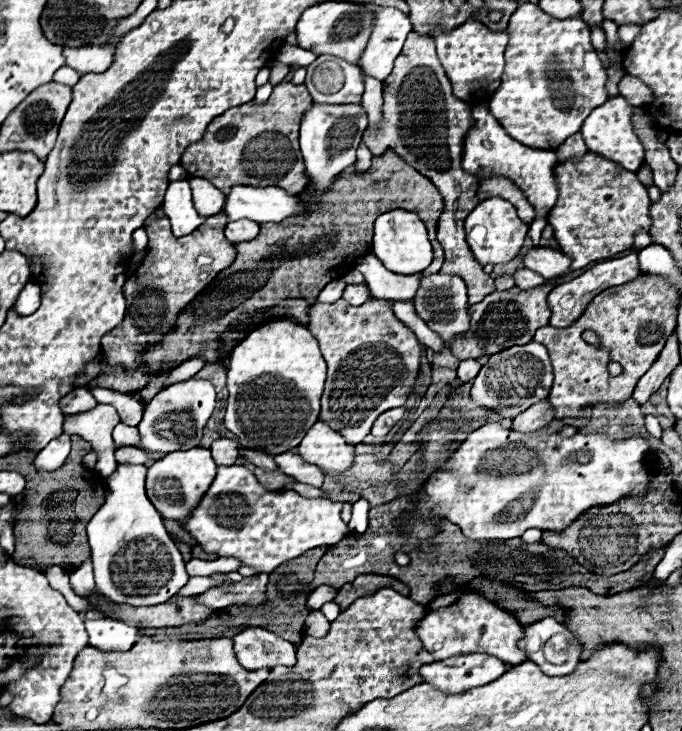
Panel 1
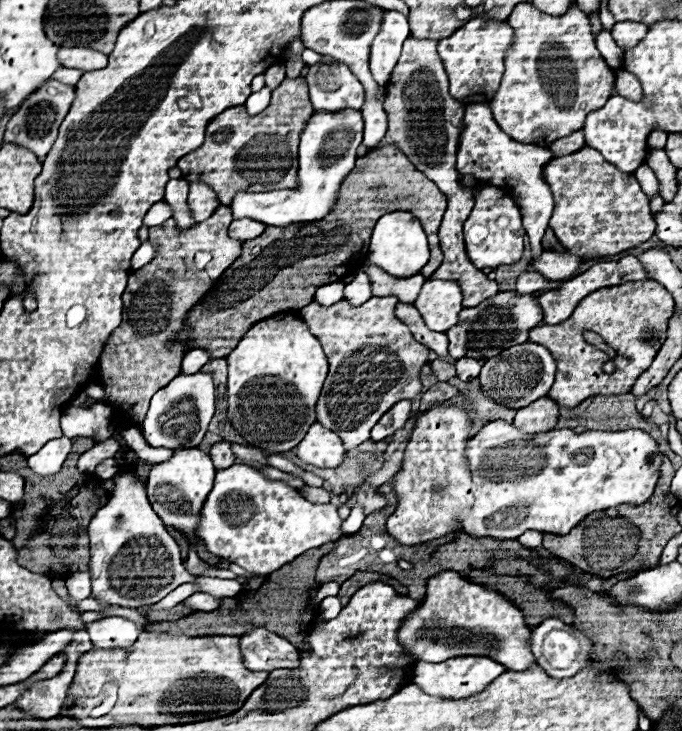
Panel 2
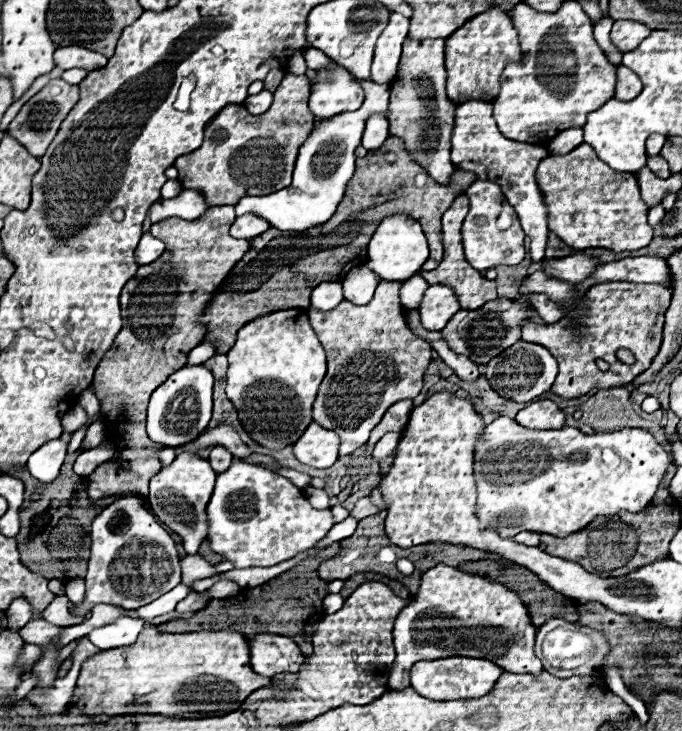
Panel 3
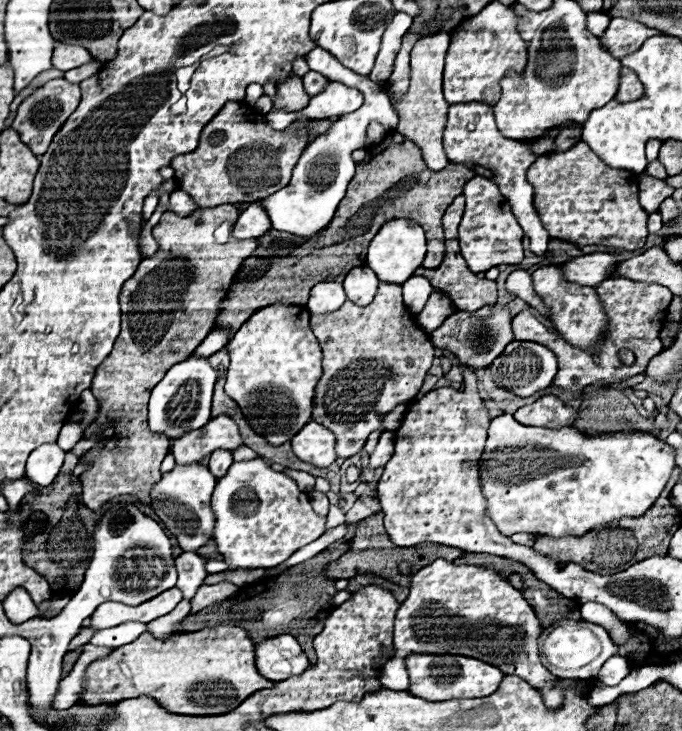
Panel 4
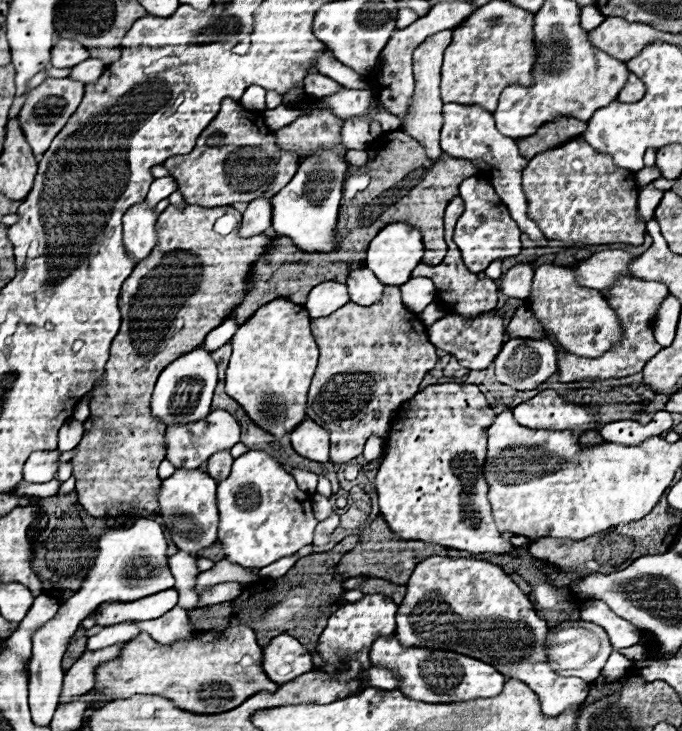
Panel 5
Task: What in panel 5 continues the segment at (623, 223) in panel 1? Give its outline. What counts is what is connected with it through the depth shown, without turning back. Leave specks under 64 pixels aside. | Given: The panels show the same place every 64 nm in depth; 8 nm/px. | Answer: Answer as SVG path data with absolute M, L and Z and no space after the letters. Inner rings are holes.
M576 136L562 146L544 150L536 154L528 166L522 170L522 186L528 204L528 218L536 222L536 226L550 240L562 242L584 242L584 244L642 244L644 242L644 224L638 222L636 198L638 186L634 182L634 172L618 168L614 160L598 150L594 150L584 136Z

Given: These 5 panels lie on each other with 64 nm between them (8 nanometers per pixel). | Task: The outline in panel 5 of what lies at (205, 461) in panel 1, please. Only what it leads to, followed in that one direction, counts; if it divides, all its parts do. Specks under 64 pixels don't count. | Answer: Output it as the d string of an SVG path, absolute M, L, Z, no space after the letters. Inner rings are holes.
M176 470L162 482L160 488L160 516L178 546L178 550L196 554L210 548L218 540L218 506L216 506L216 482L202 470L184 472Z

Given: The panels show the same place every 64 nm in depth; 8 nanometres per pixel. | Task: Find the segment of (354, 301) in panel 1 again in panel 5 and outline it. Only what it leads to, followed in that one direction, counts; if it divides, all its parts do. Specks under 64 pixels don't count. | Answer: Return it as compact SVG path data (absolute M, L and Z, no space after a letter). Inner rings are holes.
M366 268L350 272L346 286L350 292L350 300L360 306L372 306L380 302L386 290L386 284L380 284L380 280L376 280L376 276L372 276L372 272L368 272Z

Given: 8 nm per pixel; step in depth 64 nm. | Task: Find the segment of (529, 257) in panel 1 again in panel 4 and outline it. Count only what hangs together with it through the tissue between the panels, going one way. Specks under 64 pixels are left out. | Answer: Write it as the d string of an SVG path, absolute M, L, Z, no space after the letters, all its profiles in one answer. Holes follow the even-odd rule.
M594 252L580 258L572 258L560 264L560 268L562 272L566 272L566 278L570 282L596 288L598 284L602 284L606 278L612 276L612 270L616 264L618 264L618 254Z

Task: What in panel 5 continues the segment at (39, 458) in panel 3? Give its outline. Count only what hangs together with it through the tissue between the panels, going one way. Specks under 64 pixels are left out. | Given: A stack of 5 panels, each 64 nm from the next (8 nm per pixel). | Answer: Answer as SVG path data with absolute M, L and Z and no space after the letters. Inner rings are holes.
M58 450L52 452L34 452L24 464L24 482L28 484L42 484L50 482L56 476L56 460Z

